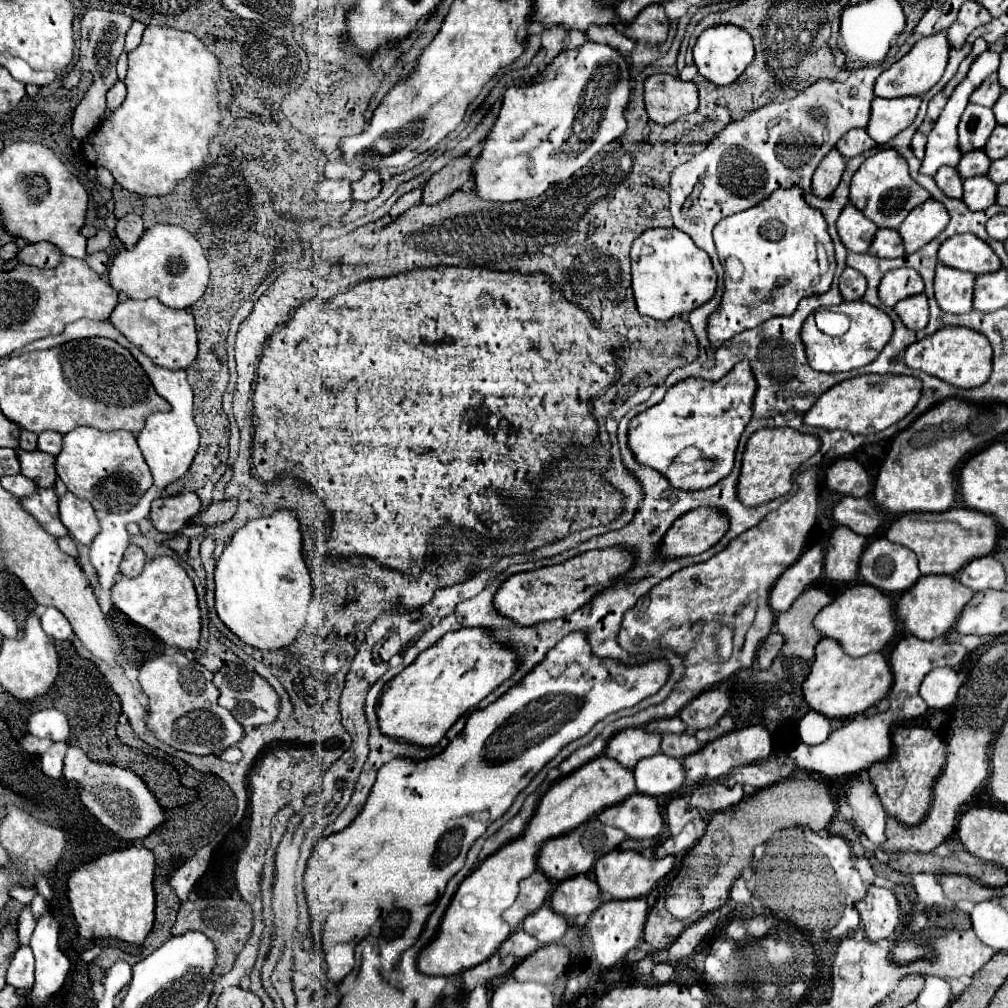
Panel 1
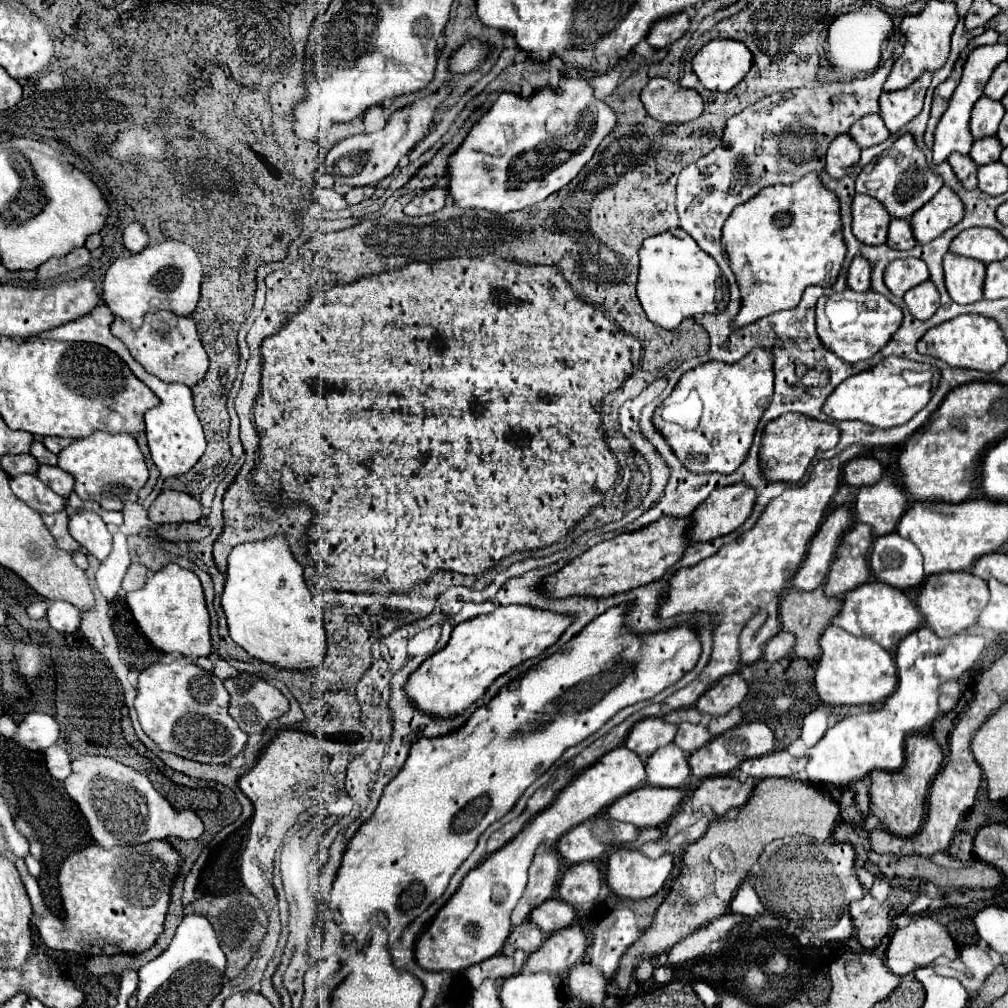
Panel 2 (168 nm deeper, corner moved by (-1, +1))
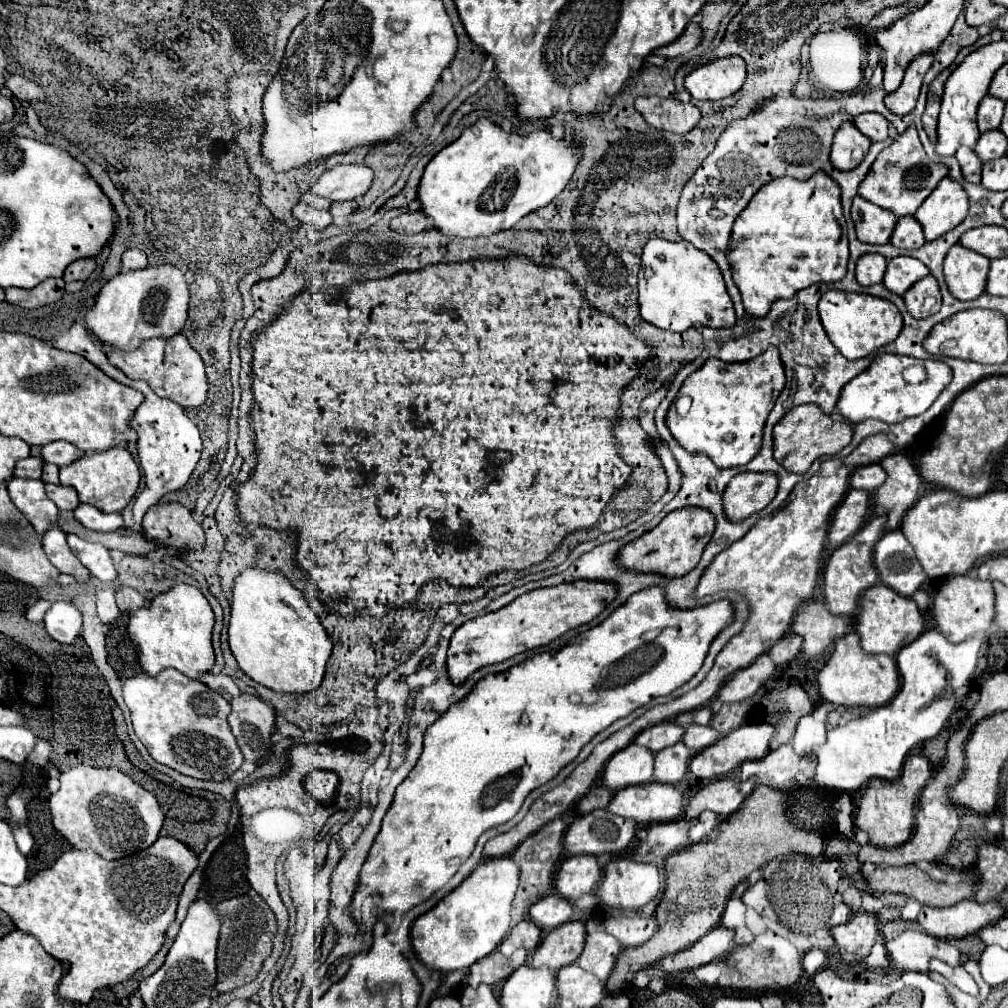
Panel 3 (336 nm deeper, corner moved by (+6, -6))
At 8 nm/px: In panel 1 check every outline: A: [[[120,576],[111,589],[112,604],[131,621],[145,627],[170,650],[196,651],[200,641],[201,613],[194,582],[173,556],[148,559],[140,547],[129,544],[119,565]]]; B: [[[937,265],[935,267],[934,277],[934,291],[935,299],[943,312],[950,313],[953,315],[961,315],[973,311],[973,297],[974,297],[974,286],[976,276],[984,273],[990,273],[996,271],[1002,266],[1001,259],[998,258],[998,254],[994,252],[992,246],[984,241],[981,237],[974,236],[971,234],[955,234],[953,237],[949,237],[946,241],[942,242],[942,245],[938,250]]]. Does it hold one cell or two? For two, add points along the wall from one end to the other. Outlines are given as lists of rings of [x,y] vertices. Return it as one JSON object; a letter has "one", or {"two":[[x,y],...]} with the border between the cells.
{"A":{"two":[[149,559],[143,565],[142,571],[135,576],[127,577],[120,575]]},"B":{"two":[[939,262],[961,270],[971,271],[977,275]]}}

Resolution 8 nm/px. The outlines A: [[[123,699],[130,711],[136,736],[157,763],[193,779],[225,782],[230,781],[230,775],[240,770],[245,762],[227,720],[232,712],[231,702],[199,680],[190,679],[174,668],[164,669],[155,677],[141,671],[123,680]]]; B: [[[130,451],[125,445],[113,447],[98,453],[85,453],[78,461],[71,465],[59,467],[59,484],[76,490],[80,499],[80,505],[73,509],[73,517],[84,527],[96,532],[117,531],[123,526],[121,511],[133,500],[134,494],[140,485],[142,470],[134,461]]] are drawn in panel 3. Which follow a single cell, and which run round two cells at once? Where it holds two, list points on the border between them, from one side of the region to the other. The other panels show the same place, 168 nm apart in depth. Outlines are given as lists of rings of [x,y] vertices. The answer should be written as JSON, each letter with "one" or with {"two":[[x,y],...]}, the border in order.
{"A":"one","B":{"two":[[81,502],[93,504],[105,512],[119,512]]}}

